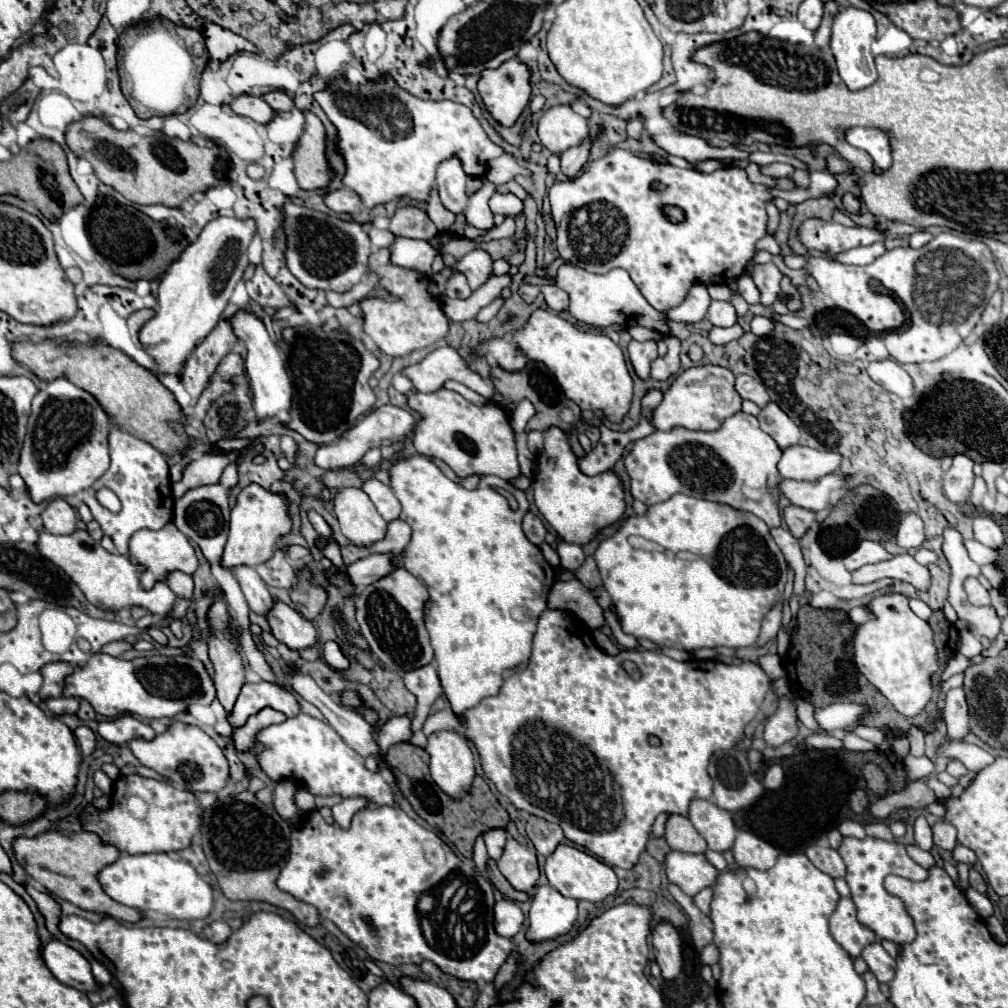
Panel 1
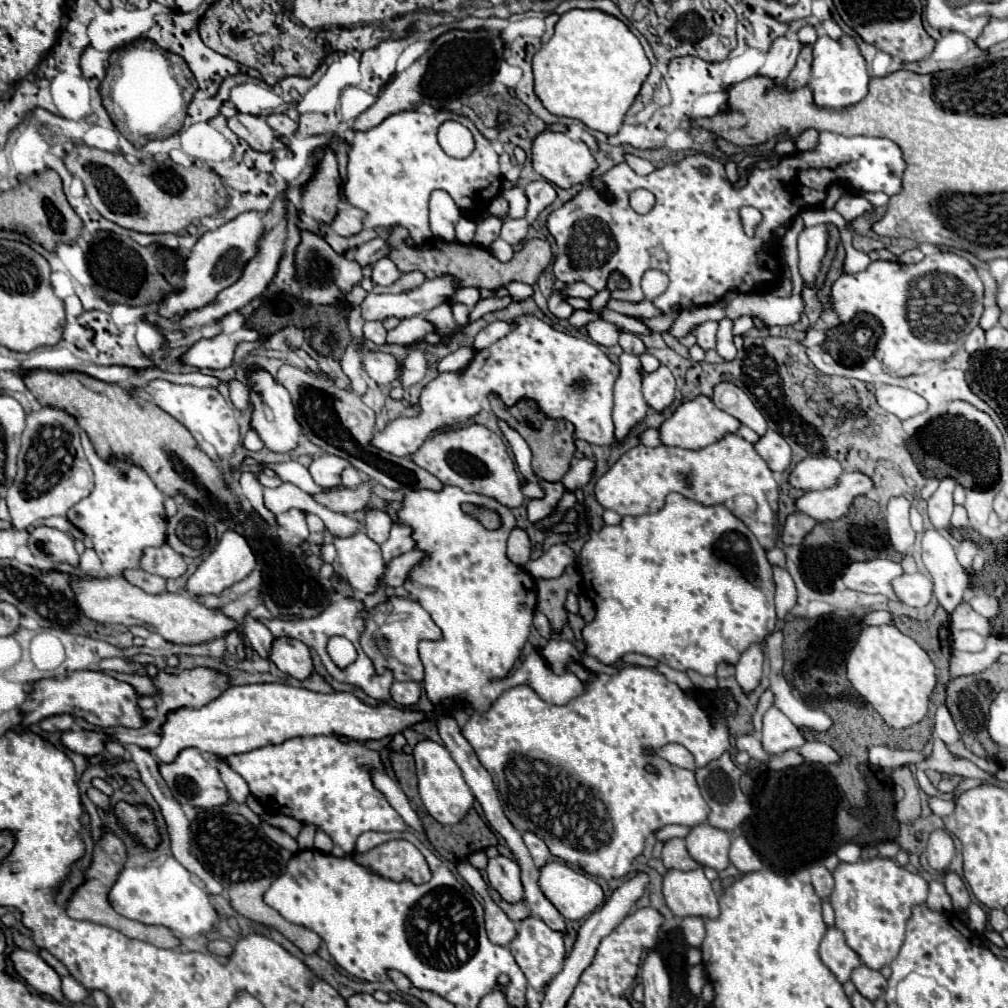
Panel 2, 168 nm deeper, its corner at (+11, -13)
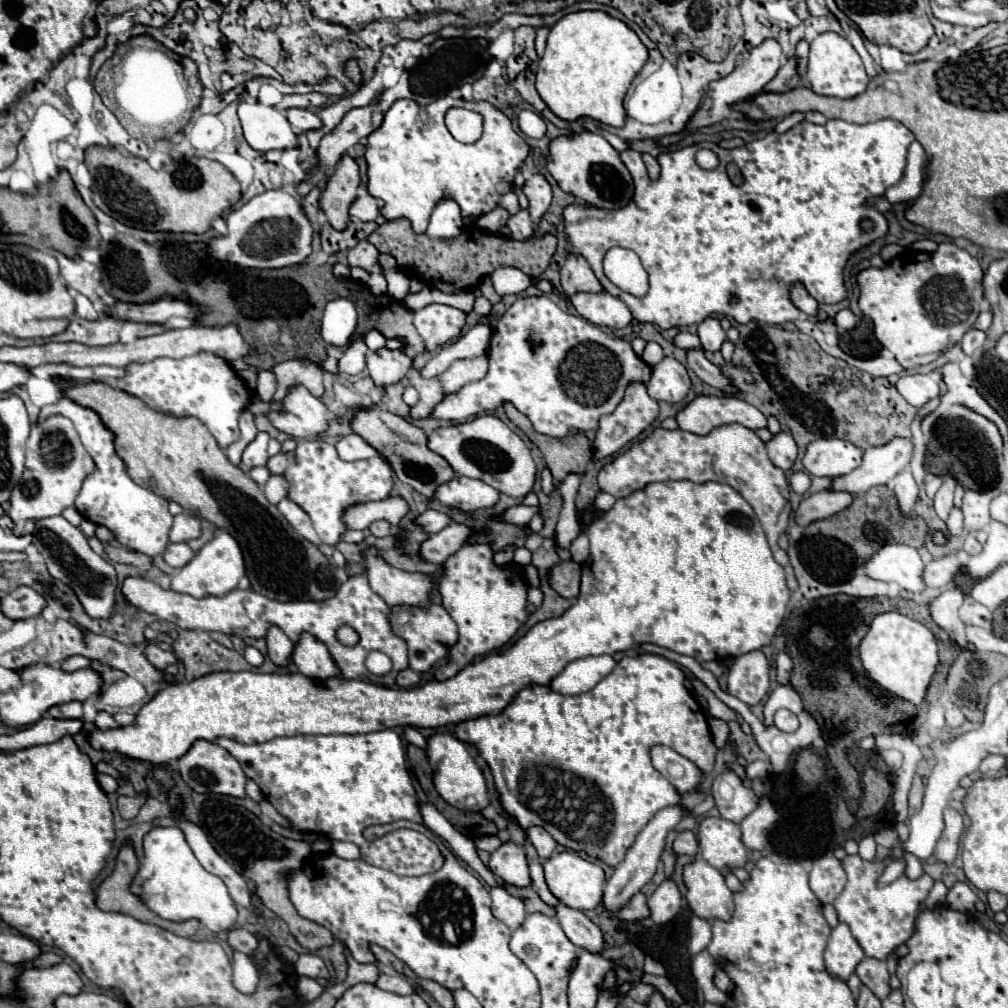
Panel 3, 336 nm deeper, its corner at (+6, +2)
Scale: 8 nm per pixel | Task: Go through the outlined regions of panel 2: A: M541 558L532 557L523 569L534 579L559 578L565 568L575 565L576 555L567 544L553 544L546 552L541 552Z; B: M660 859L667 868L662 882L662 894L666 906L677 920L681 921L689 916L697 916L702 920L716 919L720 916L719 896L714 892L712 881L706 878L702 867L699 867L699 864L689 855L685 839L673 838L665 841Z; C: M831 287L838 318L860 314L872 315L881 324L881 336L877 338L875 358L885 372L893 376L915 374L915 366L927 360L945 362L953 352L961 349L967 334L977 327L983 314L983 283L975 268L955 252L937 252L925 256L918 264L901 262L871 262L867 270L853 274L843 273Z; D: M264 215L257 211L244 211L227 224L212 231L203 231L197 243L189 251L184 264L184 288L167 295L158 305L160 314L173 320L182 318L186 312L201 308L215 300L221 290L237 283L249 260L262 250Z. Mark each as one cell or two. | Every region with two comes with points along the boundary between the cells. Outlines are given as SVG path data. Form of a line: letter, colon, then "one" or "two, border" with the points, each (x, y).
A: one
B: two, border (699, 867), (686, 871), (671, 868), (667, 871)
C: one
D: one

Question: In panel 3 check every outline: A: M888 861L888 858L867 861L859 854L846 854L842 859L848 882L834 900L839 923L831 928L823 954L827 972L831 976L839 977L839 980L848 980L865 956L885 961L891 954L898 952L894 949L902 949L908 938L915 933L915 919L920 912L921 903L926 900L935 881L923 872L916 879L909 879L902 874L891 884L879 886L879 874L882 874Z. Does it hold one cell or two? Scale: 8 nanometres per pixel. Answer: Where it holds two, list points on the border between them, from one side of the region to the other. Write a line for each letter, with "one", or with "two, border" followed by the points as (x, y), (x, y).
A: two, border (839, 922), (841, 921), (847, 926), (865, 955)

